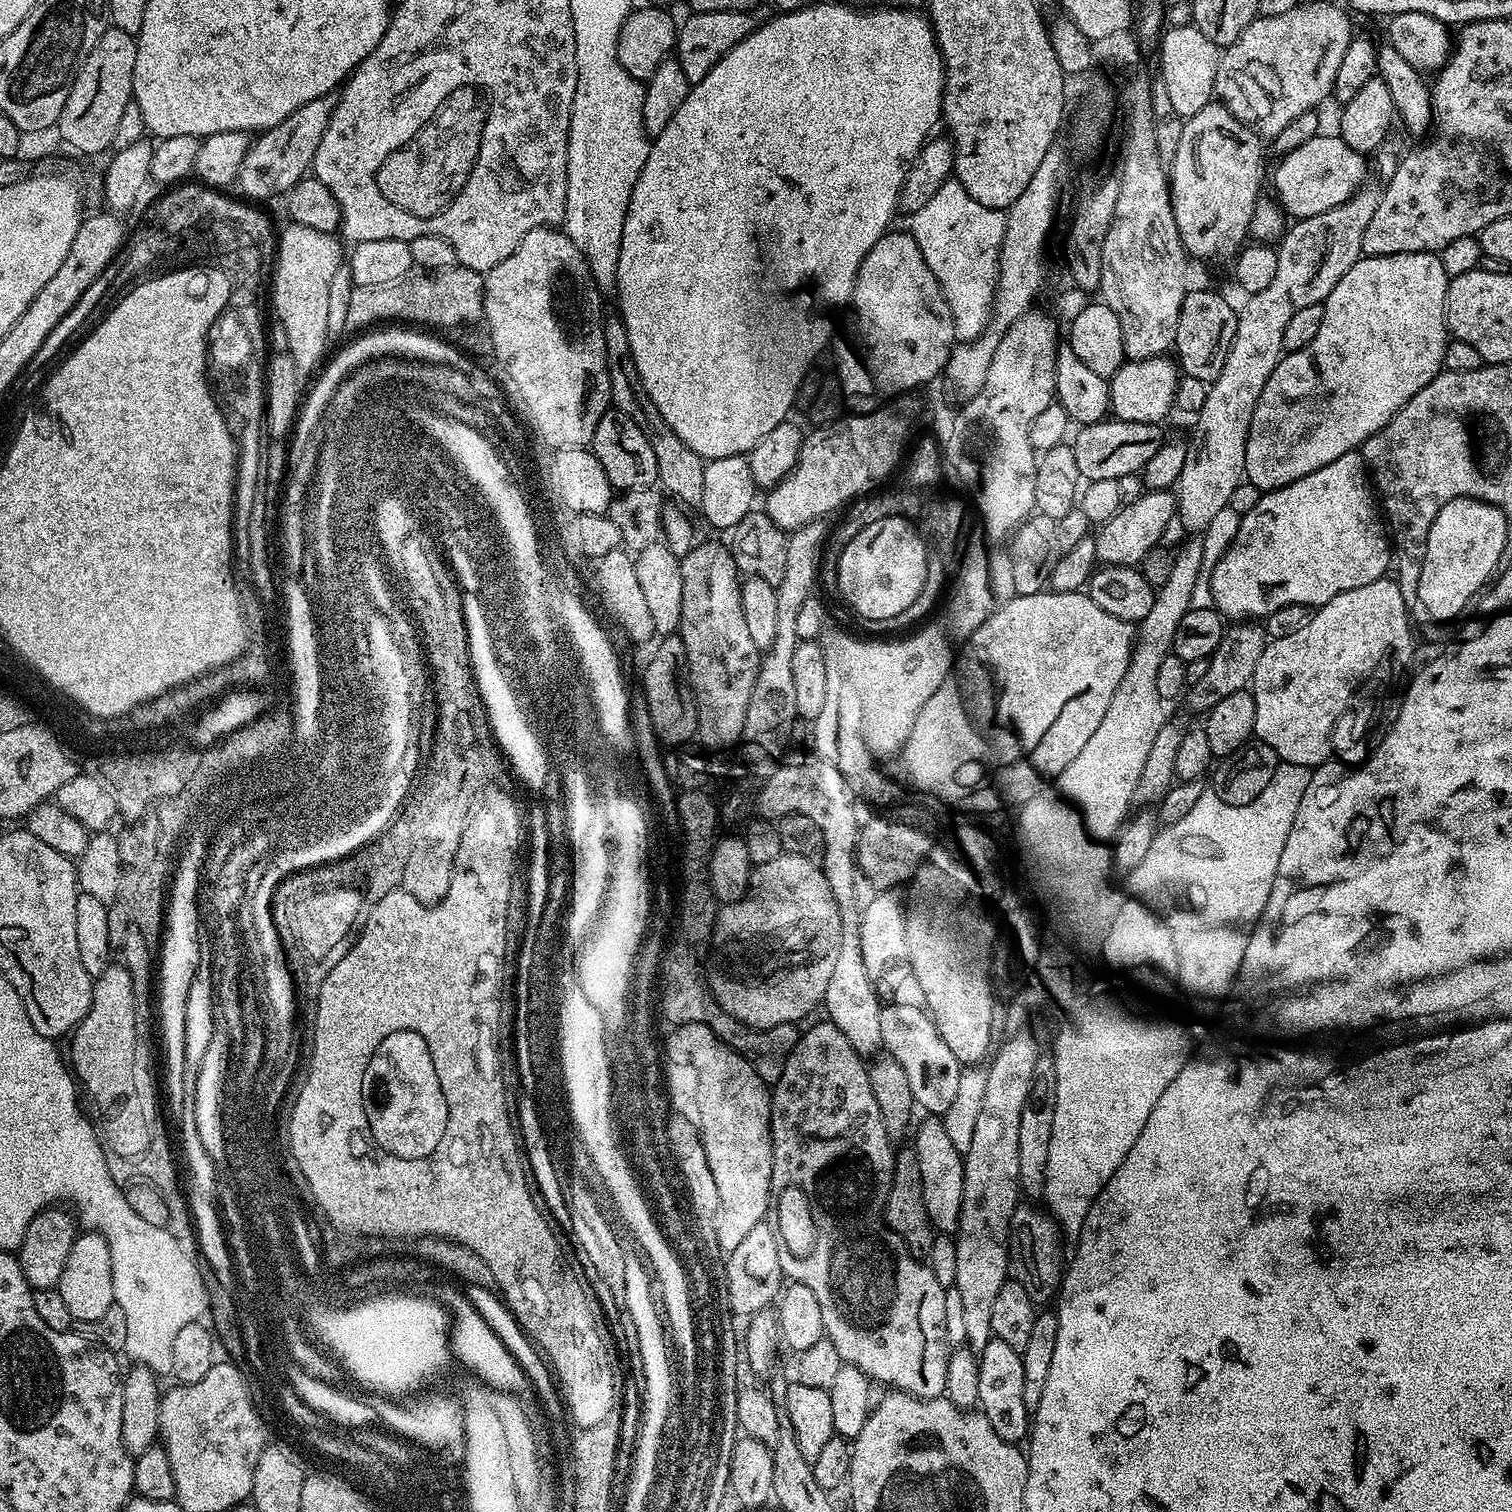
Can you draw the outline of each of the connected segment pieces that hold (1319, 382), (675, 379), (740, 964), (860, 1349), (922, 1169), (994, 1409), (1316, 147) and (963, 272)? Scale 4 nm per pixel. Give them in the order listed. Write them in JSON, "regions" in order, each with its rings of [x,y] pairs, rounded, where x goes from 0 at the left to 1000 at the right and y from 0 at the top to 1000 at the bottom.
{"regions":[[[[949,167],[902,169],[897,172],[896,176],[893,176],[890,181],[888,181],[888,187],[885,187],[885,189],[882,189],[882,192],[880,192],[880,194],[876,198],[874,216],[872,218],[872,221],[869,221],[868,225],[861,229],[861,231],[847,235],[843,247],[840,247],[840,253],[835,255],[835,263],[832,263],[829,269],[829,276],[827,279],[824,290],[823,313],[825,319],[832,321],[834,326],[841,325],[853,319],[858,319],[858,316],[864,316],[864,313],[869,313],[869,311],[874,311],[874,308],[882,306],[882,303],[888,303],[888,300],[897,298],[903,292],[903,290],[914,284],[914,282],[917,282],[917,279],[919,279],[919,276],[922,276],[922,274],[925,274],[925,271],[927,271],[927,269],[930,269],[930,266],[935,263],[935,261],[938,261],[940,255],[945,254],[953,246],[955,243],[955,232],[959,224],[958,215],[955,211],[955,198],[958,185],[956,179],[954,179],[952,169]]],[[[536,1],[536,2],[535,2],[535,3],[534,3],[534,4],[533,4],[533,5],[532,5],[532,5],[527,5],[527,6],[526,6],[526,7],[526,7],[526,8],[519,8],[519,7],[517,7],[517,8],[516,8],[516,9],[515,9],[515,9],[513,9],[513,10],[516,10],[516,11],[513,11],[513,11],[512,11],[512,12],[511,12],[511,13],[508,13],[508,14],[507,14],[507,15],[506,15],[506,16],[505,16],[505,17],[504,17],[504,17],[503,17],[503,19],[503,19],[503,17],[502,17],[502,17],[500,17],[500,18],[498,18],[498,19],[497,19],[497,21],[497,21],[497,22],[496,22],[496,22],[495,22],[495,24],[495,24],[495,24],[493,24],[493,26],[493,26],[493,26],[491,26],[491,27],[491,27],[491,28],[488,28],[488,28],[487,28],[487,29],[487,29],[487,30],[486,30],[486,30],[485,30],[485,31],[484,31],[484,32],[483,32],[483,33],[482,33],[482,34],[481,34],[481,34],[481,34],[481,35],[480,35],[480,36],[479,36],[479,37],[478,37],[478,38],[476,38],[476,40],[476,40],[476,41],[474,41],[474,42],[474,42],[474,42],[473,42],[473,44],[472,44],[472,45],[471,45],[471,46],[470,46],[470,46],[469,46],[469,47],[468,47],[468,48],[468,48],[468,49],[467,49],[467,52],[464,52],[464,54],[462,54],[462,55],[461,55],[461,56],[458,56],[458,56],[457,56],[457,58],[456,58],[456,60],[455,60],[455,63],[454,63],[454,65],[454,65],[454,65],[453,65],[453,66],[452,66],[452,67],[452,67],[452,67],[451,67],[451,70],[448,70],[448,73],[448,73],[448,73],[447,73],[447,75],[446,75],[446,75],[446,75],[446,78],[443,78],[443,81],[442,81],[442,81],[442,81],[442,83],[441,83],[441,83],[440,83],[440,86],[438,86],[438,89],[437,89],[437,89],[437,89],[437,90],[435,90],[435,91],[433,91],[433,92],[432,92],[432,93],[431,93],[431,93],[431,93],[431,95],[430,95],[430,97],[429,97],[429,99],[429,99],[429,104],[428,104],[428,104],[427,104],[427,107],[427,107],[427,108],[426,108],[426,109],[425,109],[425,110],[425,110],[425,112],[424,112],[424,113],[423,113],[423,117],[423,117],[423,118],[422,118],[422,120],[421,120],[421,121],[421,121],[421,122],[420,122],[420,123],[419,123],[419,126],[419,126],[419,126],[418,126],[418,130],[417,130],[417,131],[417,131],[417,136],[416,136],[416,137],[415,137],[415,141],[415,141],[415,142],[414,142],[414,147],[413,147],[413,147],[413,147],[413,149],[412,149],[412,149],[411,149],[411,165],[409,165],[409,184],[408,184],[408,185],[407,185],[407,192],[407,192],[407,194],[406,194],[406,198],[407,198],[407,198],[408,198],[408,200],[409,200],[409,200],[410,200],[410,204],[409,204],[409,208],[409,208],[409,210],[410,210],[410,211],[411,211],[411,212],[412,212],[412,213],[413,213],[413,215],[413,215],[413,216],[414,216],[414,221],[417,221],[417,234],[419,234],[419,242],[422,242],[422,250],[425,250],[425,255],[427,255],[427,261],[430,261],[430,263],[431,263],[431,264],[431,264],[431,265],[432,265],[432,266],[433,266],[433,269],[435,269],[435,274],[438,274],[438,276],[440,276],[440,282],[443,282],[443,284],[446,284],[446,287],[448,287],[448,290],[451,290],[451,292],[454,292],[454,295],[456,295],[456,298],[459,298],[459,300],[462,300],[462,301],[462,301],[462,302],[463,302],[463,302],[464,302],[464,303],[464,303],[464,304],[466,304],[466,304],[466,304],[466,305],[467,305],[467,306],[468,306],[468,305],[469,305],[469,304],[472,304],[472,304],[472,304],[472,303],[483,303],[483,302],[483,302],[483,302],[491,302],[491,301],[493,301],[493,300],[495,300],[495,300],[497,300],[497,298],[497,298],[497,296],[498,296],[498,296],[499,296],[499,295],[501,295],[501,292],[504,292],[504,290],[507,290],[507,287],[509,287],[509,284],[512,284],[512,282],[515,282],[515,281],[515,281],[515,280],[516,280],[516,280],[517,280],[517,279],[517,279],[517,278],[518,278],[518,278],[520,278],[520,277],[522,277],[522,275],[522,275],[522,273],[523,273],[523,272],[524,272],[524,272],[524,272],[524,270],[525,270],[525,268],[526,268],[526,267],[526,267],[526,261],[527,261],[527,261],[528,261],[528,258],[528,258],[528,257],[529,257],[529,255],[530,255],[530,254],[531,254],[531,253],[532,253],[532,251],[533,251],[533,249],[534,249],[534,249],[532,249],[532,248],[533,248],[533,247],[534,247],[534,246],[534,246],[534,245],[536,245],[536,245],[536,245],[536,243],[537,243],[537,240],[538,240],[538,239],[539,239],[539,238],[540,238],[540,237],[541,237],[541,237],[542,237],[542,235],[542,235],[542,232],[544,232],[544,231],[544,231],[544,230],[545,230],[545,229],[546,229],[546,229],[547,229],[547,228],[548,228],[548,224],[549,224],[549,225],[548,225],[548,228],[549,228],[549,226],[550,226],[550,225],[550,225],[550,224],[551,224],[551,222],[550,222],[550,206],[552,206],[552,205],[552,205],[552,204],[556,204],[556,203],[557,203],[557,202],[558,202],[558,201],[558,201],[558,203],[559,203],[559,202],[560,202],[560,201],[561,201],[561,200],[562,200],[562,199],[563,199],[563,197],[563,197],[563,192],[564,192],[564,192],[565,192],[565,189],[565,189],[565,188],[566,188],[566,185],[567,185],[567,184],[567,184],[567,179],[568,179],[568,178],[569,178],[569,177],[569,177],[569,176],[570,176],[570,173],[571,173],[571,173],[571,173],[571,171],[572,171],[572,171],[573,171],[573,168],[575,168],[575,165],[576,165],[576,165],[577,165],[577,164],[577,164],[577,163],[579,163],[579,161],[580,161],[580,161],[581,161],[581,159],[582,159],[582,159],[583,159],[583,158],[583,158],[583,157],[585,157],[585,154],[585,154],[585,153],[587,153],[587,153],[588,153],[588,151],[589,151],[589,149],[589,149],[589,148],[587,148],[587,147],[589,147],[589,147],[589,147],[589,146],[590,146],[590,142],[591,142],[591,142],[592,142],[592,142],[593,142],[593,140],[594,140],[594,138],[595,138],[595,136],[595,136],[595,126],[596,126],[596,126],[597,126],[597,123],[597,123],[597,122],[598,122],[598,117],[599,117],[599,116],[599,116],[599,107],[603,107],[603,106],[604,106],[604,106],[605,106],[605,105],[606,105],[606,104],[606,104],[606,103],[608,103],[608,103],[608,103],[608,99],[609,99],[609,98],[610,98],[610,97],[611,97],[611,96],[612,96],[612,95],[612,95],[612,93],[613,93],[613,93],[614,93],[614,92],[614,92],[614,91],[616,91],[616,90],[616,90],[616,89],[617,89],[617,87],[616,87],[616,84],[618,84],[618,83],[618,83],[618,82],[619,82],[619,79],[620,79],[620,82],[620,82],[620,80],[621,80],[621,79],[622,79],[622,79],[622,79],[622,77],[623,77],[623,72],[624,72],[624,71],[624,71],[624,38],[624,38],[624,37],[622,37],[622,36],[622,36],[622,32],[621,32],[621,31],[620,31],[620,30],[619,30],[619,22],[618,22],[618,21],[617,21],[617,21],[616,21],[616,17],[616,17],[616,15],[615,15],[615,13],[614,13],[614,11],[614,11],[614,11],[613,11],[613,10],[611,10],[611,9],[609,9],[609,11],[608,11],[608,9],[607,9],[607,9],[606,9],[606,8],[603,8],[603,7],[602,7],[602,6],[601,6],[601,5],[574,5],[574,6],[573,6],[573,7],[572,7],[572,8],[571,8],[571,7],[570,7],[570,6],[569,6],[569,5],[563,5],[563,4],[562,4],[562,3],[561,3],[561,3],[540,3],[540,1]]],[[[517,565],[512,567],[512,570],[507,570],[498,573],[497,579],[495,581],[495,590],[485,598],[479,598],[473,604],[472,613],[470,614],[470,626],[471,626],[471,636],[468,635],[468,649],[470,655],[478,668],[480,668],[490,677],[494,677],[499,681],[511,680],[515,677],[526,677],[531,672],[543,666],[546,651],[549,650],[549,644],[554,634],[554,628],[557,624],[557,610],[554,607],[554,597],[552,597],[552,591],[549,589],[549,583],[546,583],[546,578],[542,571],[539,571],[537,566],[522,566]]],[[[544,676],[533,681],[527,687],[522,700],[520,700],[520,708],[517,708],[517,713],[512,718],[509,722],[511,726],[511,793],[510,801],[513,802],[512,814],[516,821],[516,841],[522,847],[536,851],[538,858],[541,858],[541,864],[544,866],[544,877],[545,883],[549,888],[552,888],[556,900],[565,903],[573,909],[575,913],[580,916],[588,915],[588,919],[598,921],[600,923],[604,923],[607,926],[618,926],[624,923],[626,917],[626,903],[628,896],[628,891],[626,885],[625,853],[620,849],[614,837],[610,833],[606,832],[601,828],[598,820],[594,815],[590,815],[587,811],[576,812],[571,810],[569,815],[565,817],[565,813],[562,807],[563,799],[568,796],[574,796],[577,794],[577,789],[584,789],[590,783],[590,774],[593,771],[591,755],[587,753],[586,745],[583,742],[583,737],[581,737],[581,729],[578,729],[578,723],[575,721],[574,704],[572,699],[567,698],[565,692],[560,689],[557,681],[549,676]]],[[[614,739],[612,743],[606,743],[606,765],[607,766],[607,776],[610,778],[610,792],[612,798],[614,807],[617,813],[622,816],[630,816],[635,811],[635,798],[638,794],[638,765],[628,755],[626,751],[626,745],[621,740]]],[[[657,885],[652,888],[652,893],[647,894],[647,899],[647,933],[653,938],[655,943],[657,943],[657,948],[660,948],[660,951],[666,955],[674,956],[681,947],[681,935],[676,925],[676,917],[679,917],[677,897],[671,893],[671,890],[665,890],[665,888]]],[[[872,89],[869,91],[861,94],[861,97],[854,98],[853,101],[849,101],[846,104],[847,106],[845,107],[844,112],[842,114],[841,112],[840,114],[840,122],[841,119],[841,124],[844,126],[843,132],[850,141],[857,146],[863,146],[869,142],[882,139],[882,136],[888,136],[888,134],[892,132],[895,127],[903,119],[903,116],[902,116],[903,104],[899,101],[893,99],[893,97],[890,97],[890,94],[885,89],[876,89]]],[[[628,118],[616,130],[615,134],[610,136],[610,139],[603,141],[602,146],[602,155],[604,160],[607,160],[607,165],[610,165],[612,176],[615,176],[618,184],[620,184],[620,189],[626,197],[626,202],[628,202],[628,210],[631,210],[631,221],[633,226],[642,228],[653,219],[657,211],[657,201],[661,187],[661,166],[663,155],[665,155],[665,142],[662,138],[649,136],[649,134],[639,128],[639,123],[636,123],[634,119]]]]}

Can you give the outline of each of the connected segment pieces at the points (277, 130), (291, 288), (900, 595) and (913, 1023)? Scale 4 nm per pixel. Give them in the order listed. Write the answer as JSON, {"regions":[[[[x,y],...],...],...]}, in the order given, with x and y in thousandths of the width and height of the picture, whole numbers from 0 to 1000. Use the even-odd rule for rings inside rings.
{"regions":[[[[218,62],[200,69],[184,83],[175,85],[165,96],[163,103],[161,105],[156,118],[157,122],[159,122],[159,126],[164,130],[169,132],[180,131],[183,127],[190,127],[202,117],[210,101],[210,95],[213,93],[213,89],[215,88],[222,71],[222,67],[223,65]]],[[[190,149],[184,156],[184,163],[181,167],[181,185],[179,188],[179,204],[185,211],[185,217],[190,227],[190,235],[194,237],[194,242],[199,247],[208,247],[212,243],[214,232],[218,227],[216,220],[218,188],[222,179],[226,175],[226,159],[222,159],[222,157],[219,153],[198,149]]],[[[587,341],[581,343],[581,345],[571,347],[569,353],[557,364],[557,369],[554,376],[555,394],[558,394],[559,398],[570,409],[589,411],[592,407],[597,406],[597,403],[599,403],[599,401],[602,401],[604,396],[607,396],[615,380],[614,365],[615,366],[614,360],[600,341]]],[[[606,663],[585,664],[581,671],[581,681],[583,681],[584,695],[591,698],[597,705],[597,708],[599,708],[605,732],[612,733],[617,739],[624,739],[624,735],[628,734],[631,726],[634,724],[634,713],[636,705],[634,700],[631,700],[628,692],[623,689],[623,684],[620,684],[616,671]]]]}

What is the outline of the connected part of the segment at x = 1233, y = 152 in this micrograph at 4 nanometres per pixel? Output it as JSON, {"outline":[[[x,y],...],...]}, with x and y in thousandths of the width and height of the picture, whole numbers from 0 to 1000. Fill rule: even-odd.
{"outline":[[[806,67],[795,70],[792,75],[783,79],[778,102],[774,109],[774,122],[776,146],[778,147],[781,160],[788,171],[796,173],[814,173],[826,158],[825,150],[829,144],[831,134],[835,131],[833,121],[835,119],[837,121],[837,111],[836,114],[833,109],[836,106],[834,91],[825,81],[823,83],[823,81]]]}

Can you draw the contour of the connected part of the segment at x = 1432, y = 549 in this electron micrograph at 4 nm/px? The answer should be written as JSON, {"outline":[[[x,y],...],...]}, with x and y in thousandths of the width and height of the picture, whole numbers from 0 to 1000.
{"outline":[[[971,328],[960,330],[951,339],[944,353],[943,369],[938,385],[938,396],[946,411],[956,411],[963,408],[974,394],[975,396],[985,386],[995,365],[997,349],[999,345],[991,334]]]}

